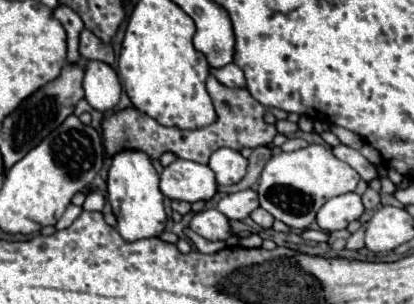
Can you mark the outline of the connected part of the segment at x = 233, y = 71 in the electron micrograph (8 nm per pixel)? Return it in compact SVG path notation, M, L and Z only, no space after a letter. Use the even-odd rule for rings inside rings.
M233 62L223 66L223 68L213 68L211 74L225 86L229 88L245 88L245 78L243 78L243 70L239 70L239 66L235 66Z

